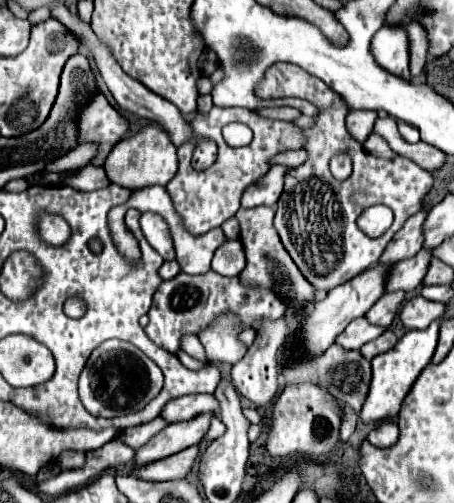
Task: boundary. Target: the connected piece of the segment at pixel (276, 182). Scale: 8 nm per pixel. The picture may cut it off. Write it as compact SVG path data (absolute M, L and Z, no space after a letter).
M274 165L270 171L242 195L242 207L260 207L260 205L276 205L282 195L282 179L288 167Z

